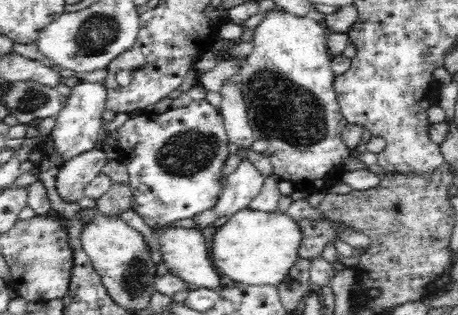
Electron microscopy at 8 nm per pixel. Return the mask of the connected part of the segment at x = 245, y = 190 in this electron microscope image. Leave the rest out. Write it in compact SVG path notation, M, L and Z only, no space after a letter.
M247 158L240 160L241 164L233 174L227 176L225 184L216 205L211 210L196 214L193 218L194 228L200 231L211 231L211 226L221 216L228 217L240 210L247 209L249 203L261 192L264 177Z

